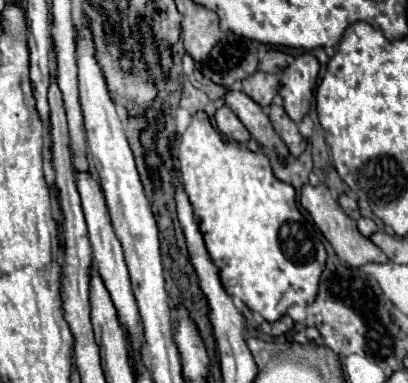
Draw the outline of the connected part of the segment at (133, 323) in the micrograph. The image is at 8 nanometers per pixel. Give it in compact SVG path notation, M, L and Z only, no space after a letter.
M87 172L87 176L75 176L77 180L77 188L81 194L81 204L83 204L83 212L85 212L85 220L87 220L87 228L89 228L89 240L91 240L91 248L93 248L93 260L97 264L97 270L111 294L111 300L119 312L119 320L123 324L123 328L127 330L127 334L133 338L133 348L139 354L141 342L143 342L143 332L139 326L139 312L135 306L135 298L131 292L131 282L129 282L129 272L127 272L127 264L123 260L123 248L119 244L119 238L113 232L113 224L111 224L111 216L107 212L107 202L103 200L103 188L99 188L97 176L93 172Z

